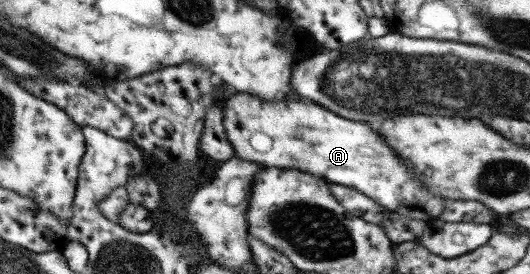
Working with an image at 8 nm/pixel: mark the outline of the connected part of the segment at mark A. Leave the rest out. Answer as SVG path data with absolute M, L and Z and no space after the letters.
M232 92L228 98L225 98L224 107L222 107L224 117L222 125L225 138L228 144L232 146L233 155L240 160L252 162L267 167L277 167L292 169L304 174L310 174L316 178L324 180L328 185L336 183L344 187L350 187L366 197L375 201L386 211L401 212L406 219L416 219L425 223L428 217L436 218L440 215L442 199L428 195L420 183L412 177L408 171L408 166L402 163L402 158L394 155L394 149L386 147L384 141L370 131L364 123L354 123L348 119L342 119L318 104L304 104L297 99L281 99L280 101L262 101L248 93Z

